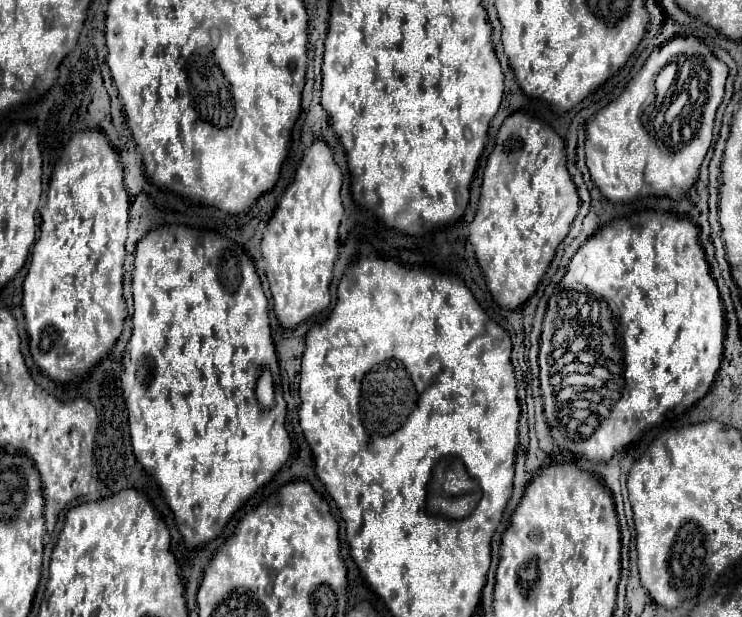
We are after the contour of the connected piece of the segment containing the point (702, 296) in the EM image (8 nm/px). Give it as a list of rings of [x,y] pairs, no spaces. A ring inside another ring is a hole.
[[[653,211],[617,219],[589,237],[569,261],[567,273],[561,279],[561,287],[607,301],[617,323],[617,343],[611,343],[613,347],[609,357],[605,357],[601,363],[603,375],[599,377],[597,387],[587,387],[587,391],[573,393],[571,399],[559,401],[559,389],[551,385],[553,375],[549,363],[553,321],[545,321],[539,349],[539,377],[541,395],[545,401],[545,419],[549,423],[553,441],[561,451],[569,451],[573,457],[609,463],[617,451],[637,441],[643,431],[659,421],[663,423],[663,420],[671,420],[673,415],[685,413],[707,395],[723,355],[723,303],[699,243],[697,227],[689,219]]]

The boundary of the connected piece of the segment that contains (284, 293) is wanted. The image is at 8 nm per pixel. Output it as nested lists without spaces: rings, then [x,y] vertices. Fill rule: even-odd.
[[[315,141],[309,147],[307,155],[303,157],[293,183],[283,193],[275,215],[267,223],[265,235],[261,239],[261,253],[267,265],[267,279],[269,279],[273,301],[275,301],[275,315],[283,329],[293,329],[305,319],[309,319],[311,315],[329,307],[329,301],[331,301],[329,283],[333,277],[335,259],[339,255],[337,251],[339,249],[339,223],[343,217],[343,205],[341,205],[341,195],[339,195],[341,183],[343,183],[343,175],[333,159],[333,151],[329,149],[325,141]]]

